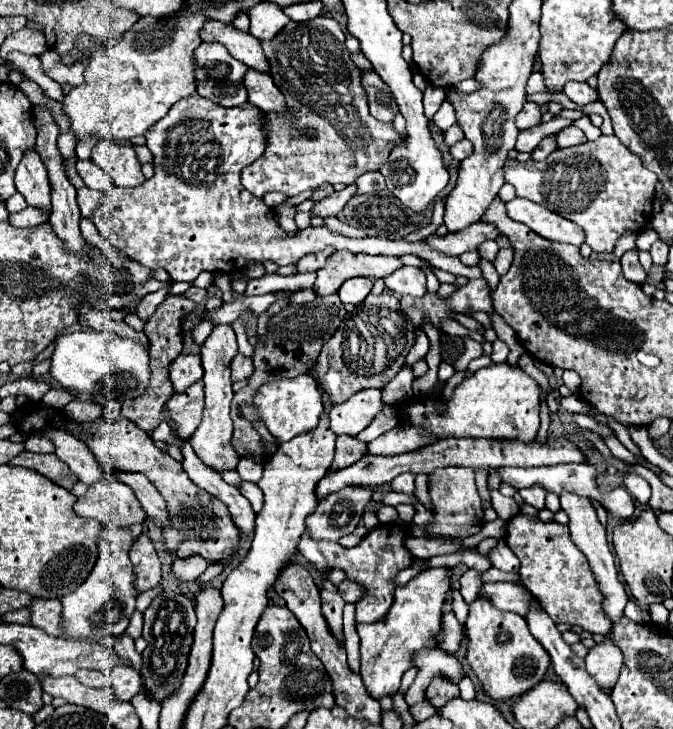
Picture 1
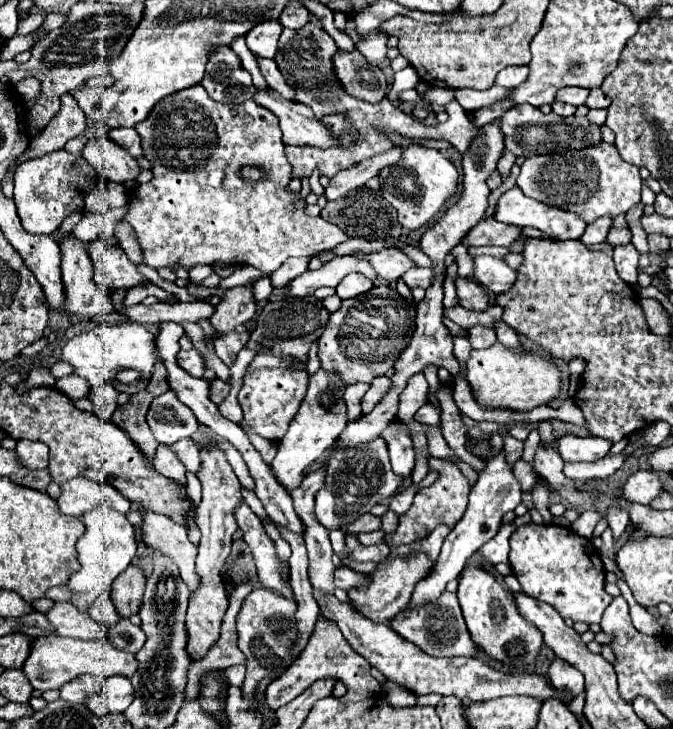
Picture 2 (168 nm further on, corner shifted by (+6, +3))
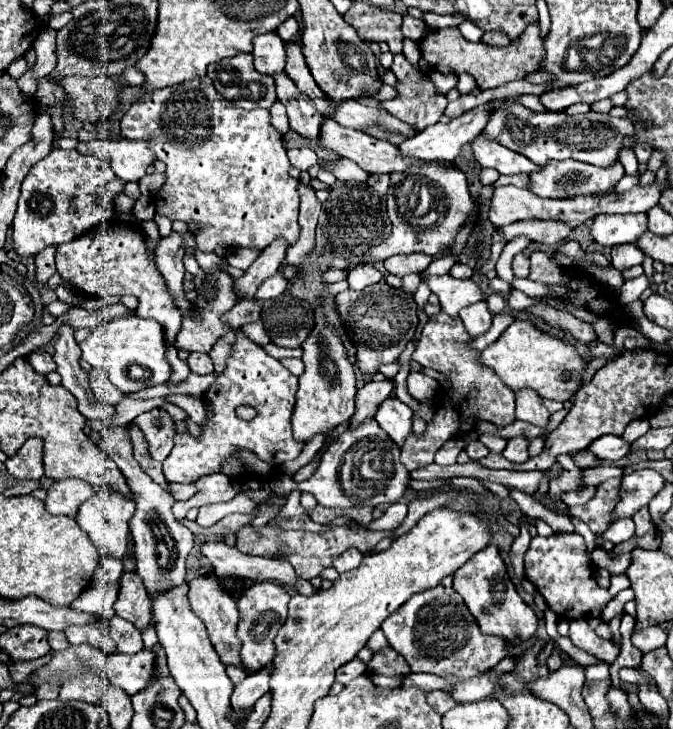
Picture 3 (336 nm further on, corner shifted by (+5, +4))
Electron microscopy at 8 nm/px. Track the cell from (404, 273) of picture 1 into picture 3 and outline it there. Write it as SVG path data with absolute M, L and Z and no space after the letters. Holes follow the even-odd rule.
M428 275L424 283L440 297L440 307L446 315L458 317L458 311L482 301L482 291L472 279L454 279L452 275Z

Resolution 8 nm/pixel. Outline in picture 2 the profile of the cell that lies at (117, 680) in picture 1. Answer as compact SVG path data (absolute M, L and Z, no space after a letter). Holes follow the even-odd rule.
M123 676L107 678L105 694L107 694L107 708L109 708L109 712L125 712L127 706L131 704L131 700L135 698L131 680L123 678Z

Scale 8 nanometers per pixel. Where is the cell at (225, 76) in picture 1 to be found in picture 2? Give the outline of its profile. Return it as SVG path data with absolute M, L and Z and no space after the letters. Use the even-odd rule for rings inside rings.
M221 46L211 54L201 84L213 100L227 104L243 104L253 100L257 92L251 74L241 66L241 58L229 46Z

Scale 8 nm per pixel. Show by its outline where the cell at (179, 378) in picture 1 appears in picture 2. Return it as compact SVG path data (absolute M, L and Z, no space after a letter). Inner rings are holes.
M189 350L189 352L179 352L179 366L183 368L183 370L187 370L191 376L195 376L195 378L201 378L203 376L203 372L205 372L205 364L203 364L203 358L199 356L199 352L197 350Z

